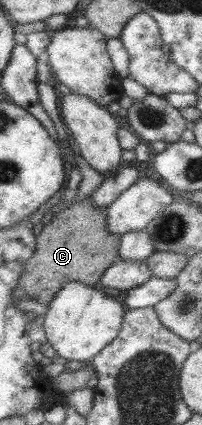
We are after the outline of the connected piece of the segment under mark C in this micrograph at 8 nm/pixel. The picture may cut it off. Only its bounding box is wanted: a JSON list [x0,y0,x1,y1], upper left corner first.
[20,194,122,305]

